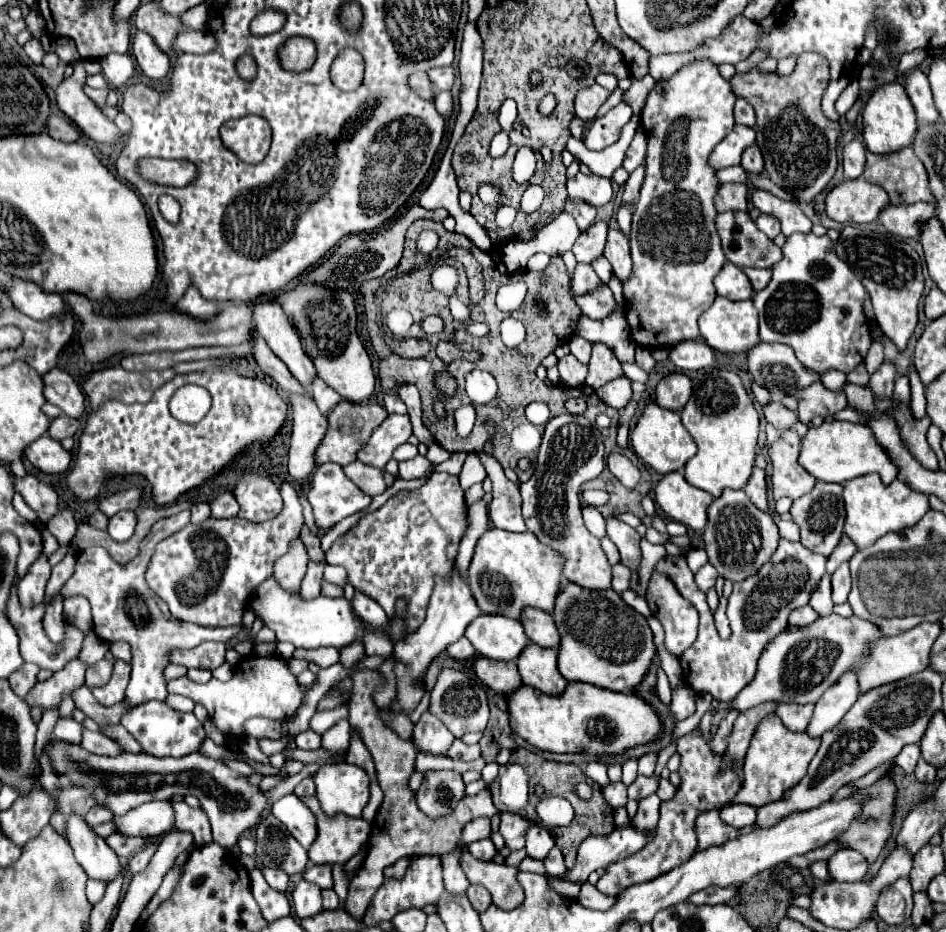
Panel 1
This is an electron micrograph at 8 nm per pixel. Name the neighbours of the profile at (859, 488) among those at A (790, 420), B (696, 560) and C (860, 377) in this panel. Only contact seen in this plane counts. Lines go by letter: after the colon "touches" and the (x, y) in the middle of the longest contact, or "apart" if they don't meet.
A: apart
B: apart
C: apart

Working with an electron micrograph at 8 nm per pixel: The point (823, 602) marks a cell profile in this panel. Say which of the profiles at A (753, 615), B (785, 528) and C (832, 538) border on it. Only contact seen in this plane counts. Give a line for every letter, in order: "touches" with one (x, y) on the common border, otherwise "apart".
A: touches (815, 589)
B: apart
C: apart

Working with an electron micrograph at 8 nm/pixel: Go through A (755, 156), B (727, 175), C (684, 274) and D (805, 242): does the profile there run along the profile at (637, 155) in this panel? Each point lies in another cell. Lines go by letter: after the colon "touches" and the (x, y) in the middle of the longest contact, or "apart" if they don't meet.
A: apart
B: apart
C: touches (646, 143)
D: apart

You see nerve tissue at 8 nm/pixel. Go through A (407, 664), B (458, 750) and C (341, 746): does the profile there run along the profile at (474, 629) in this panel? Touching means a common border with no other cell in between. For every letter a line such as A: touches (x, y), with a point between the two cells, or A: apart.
A: touches (470, 622)
B: apart
C: apart

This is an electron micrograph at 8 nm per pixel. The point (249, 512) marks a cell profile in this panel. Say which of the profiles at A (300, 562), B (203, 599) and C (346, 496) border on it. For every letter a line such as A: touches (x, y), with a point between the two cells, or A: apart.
A: apart
B: touches (271, 517)
C: apart

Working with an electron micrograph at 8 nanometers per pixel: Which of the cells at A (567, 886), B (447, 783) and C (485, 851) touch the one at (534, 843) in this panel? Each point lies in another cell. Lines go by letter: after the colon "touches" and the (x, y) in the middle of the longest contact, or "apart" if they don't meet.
A: apart
B: apart
C: apart

